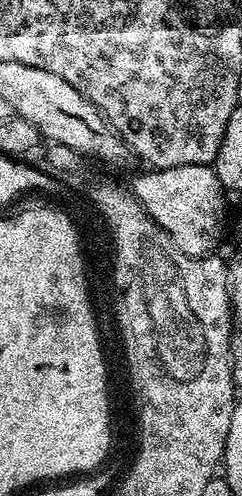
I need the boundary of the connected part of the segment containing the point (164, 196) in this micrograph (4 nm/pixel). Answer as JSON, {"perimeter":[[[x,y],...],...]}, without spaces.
{"perimeter":[[[186,164],[164,170],[144,171],[134,181],[132,192],[140,205],[164,229],[184,254],[211,254],[220,235],[226,190],[213,166]]]}

